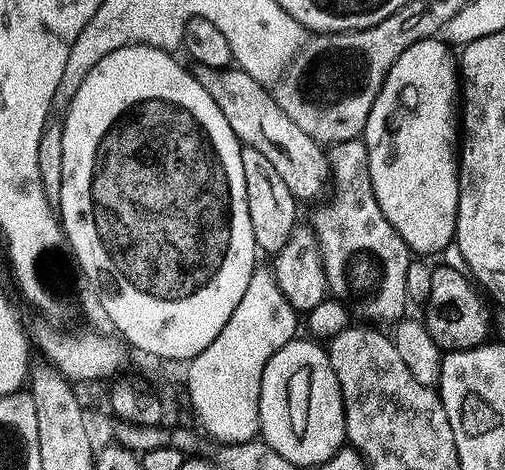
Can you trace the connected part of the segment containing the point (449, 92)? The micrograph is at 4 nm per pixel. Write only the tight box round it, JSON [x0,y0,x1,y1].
[360,37,460,257]

